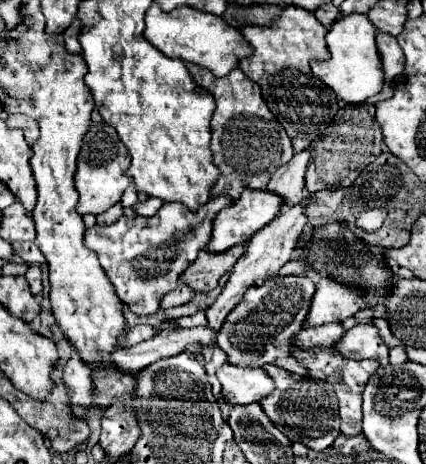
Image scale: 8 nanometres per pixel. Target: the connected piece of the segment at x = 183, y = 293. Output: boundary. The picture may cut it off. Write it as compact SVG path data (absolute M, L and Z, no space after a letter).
M181 286L181 288L165 294L165 298L161 300L161 310L167 310L167 308L171 308L171 306L181 306L181 304L189 302L193 296L195 296L195 292L193 292L191 288Z

